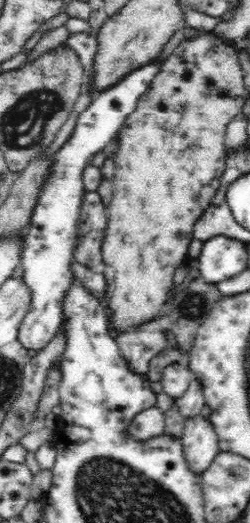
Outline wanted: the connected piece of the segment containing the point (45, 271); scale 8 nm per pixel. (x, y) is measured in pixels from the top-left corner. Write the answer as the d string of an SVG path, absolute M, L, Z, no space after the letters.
M158 55L153 61L123 77L120 83L95 95L91 105L83 113L79 113L71 137L50 159L49 173L43 179L29 223L20 237L18 266L23 271L20 278L31 297L17 339L27 350L38 350L47 345L64 321L63 301L76 281L71 265L76 262L73 251L79 245L81 209L83 197L87 193L84 185L85 169L97 153L101 153L113 139L117 139L119 130L127 122L129 115L136 111L139 99L149 91L162 66L163 59Z

